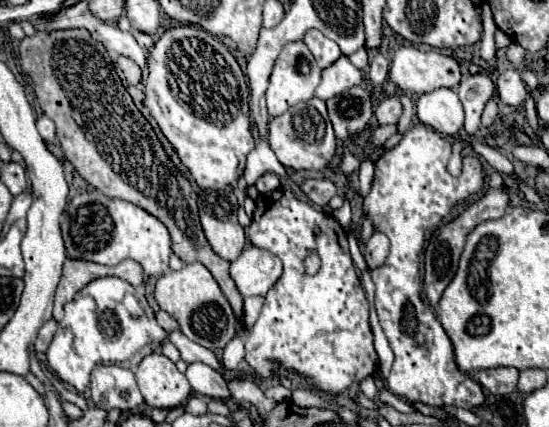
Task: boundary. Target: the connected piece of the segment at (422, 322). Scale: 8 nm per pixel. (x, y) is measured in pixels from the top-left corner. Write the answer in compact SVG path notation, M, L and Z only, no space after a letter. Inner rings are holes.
M416 123L404 133L394 149L384 151L376 161L372 191L364 199L364 211L368 211L374 229L388 235L390 253L384 265L370 269L370 277L376 285L374 307L394 351L394 365L388 377L392 393L432 407L452 405L474 409L484 405L482 387L458 369L450 337L446 337L440 321L420 297L422 281L418 253L422 251L426 231L436 229L440 219L448 215L454 205L480 193L484 185L484 167L476 157L462 159L464 167L460 177L452 177L446 171L450 153L450 143L440 137L440 133Z

